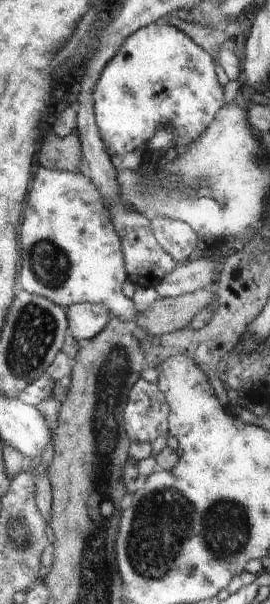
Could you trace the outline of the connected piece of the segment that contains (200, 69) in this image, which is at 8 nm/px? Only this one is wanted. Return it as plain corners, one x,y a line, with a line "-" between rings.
163,21
140,27
123,43
119,55
114,55
103,68
98,82
95,83
95,123
103,139
106,152
111,155
125,156
137,147
145,148
155,133
169,132
173,135
176,146
170,152
164,152
170,159
201,138
210,123
223,107
223,91
215,75
213,59
197,47
183,31

